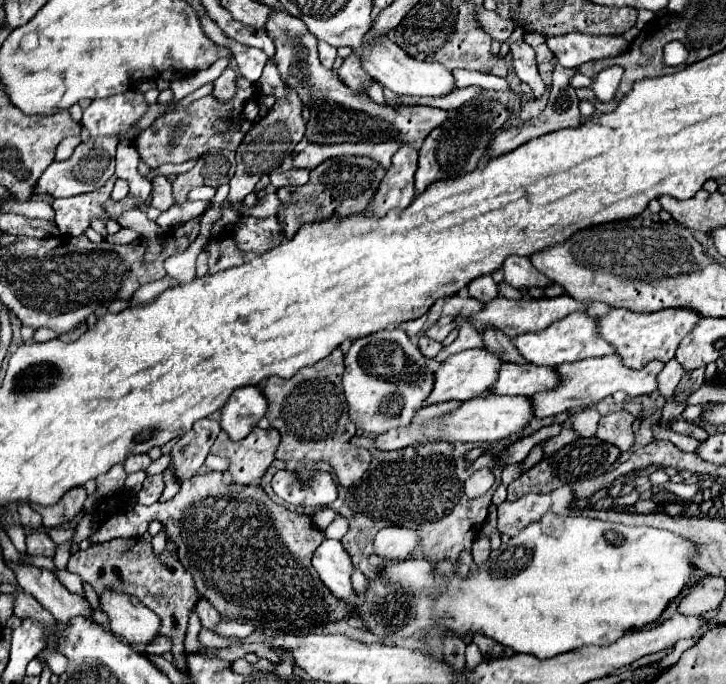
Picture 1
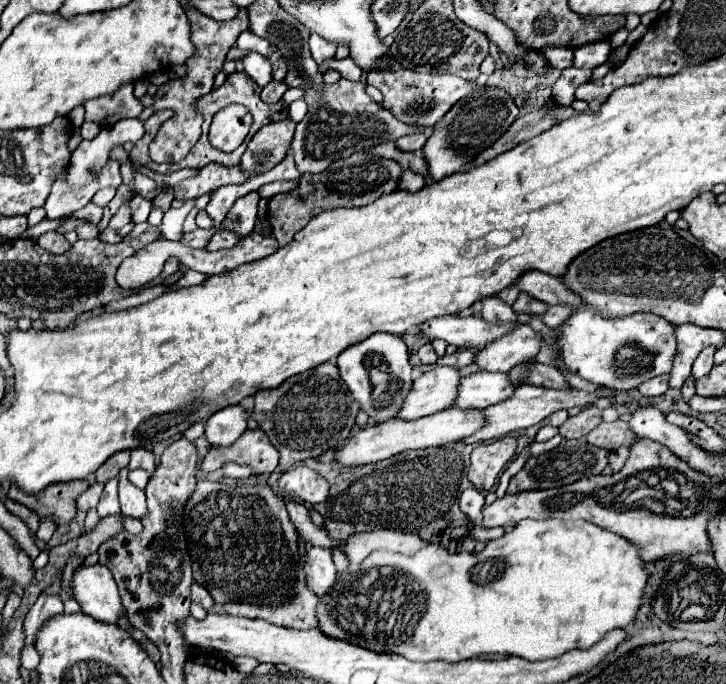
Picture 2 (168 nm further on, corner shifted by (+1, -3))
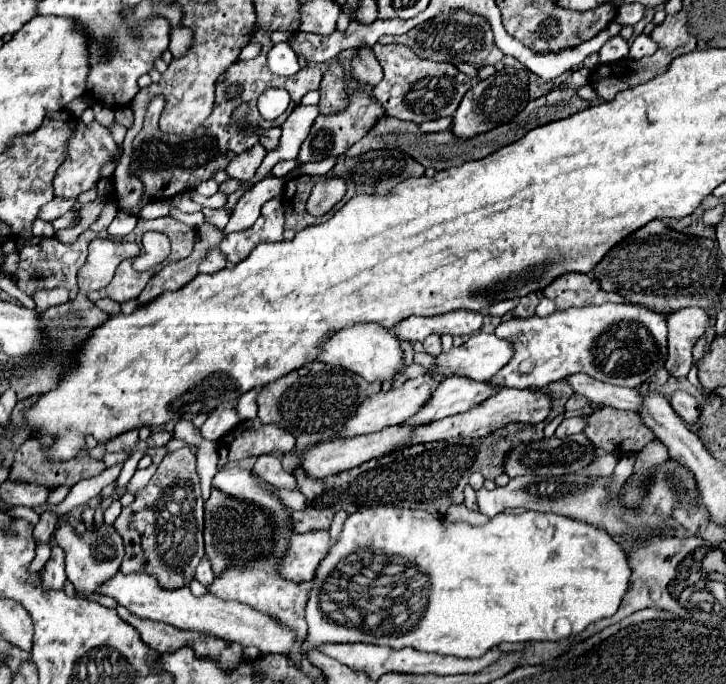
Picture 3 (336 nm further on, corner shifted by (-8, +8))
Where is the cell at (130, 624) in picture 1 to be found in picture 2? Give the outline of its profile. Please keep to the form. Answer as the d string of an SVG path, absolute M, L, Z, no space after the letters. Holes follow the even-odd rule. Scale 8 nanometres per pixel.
M102 564L78 566L72 574L72 592L82 612L100 622L116 624L124 610L112 572Z

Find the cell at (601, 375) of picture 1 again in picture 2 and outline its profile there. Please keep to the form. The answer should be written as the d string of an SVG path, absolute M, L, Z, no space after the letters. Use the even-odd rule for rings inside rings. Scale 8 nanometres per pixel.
M522 384L516 388L514 396L508 400L502 400L496 406L488 406L484 410L484 428L480 428L480 432L474 432L472 436L460 440L462 444L478 444L478 442L486 442L486 440L496 440L496 438L504 438L514 430L524 430L530 428L538 422L542 422L544 418L548 418L550 414L554 414L556 410L570 410L574 406L586 406L590 404L594 398L606 398L610 394L616 394L612 390L606 388L598 388L598 394L588 394L584 390L576 390L576 388L568 388L568 390L552 390L552 388L538 388L532 384Z

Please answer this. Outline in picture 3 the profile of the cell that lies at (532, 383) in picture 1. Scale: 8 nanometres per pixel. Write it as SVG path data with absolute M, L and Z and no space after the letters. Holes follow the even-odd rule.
M465 375L461 377L445 377L441 385L437 387L437 393L429 399L429 405L417 413L417 417L411 417L405 421L407 425L425 425L455 413L465 413L467 409L477 407L493 393L499 393L501 385L489 385L489 381L473 381Z

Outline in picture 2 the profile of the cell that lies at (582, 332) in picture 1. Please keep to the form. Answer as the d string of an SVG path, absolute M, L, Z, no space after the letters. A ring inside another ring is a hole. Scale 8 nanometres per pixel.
M520 326L512 334L486 344L476 352L474 364L484 372L508 372L516 364L534 360L540 350L540 336L530 326Z

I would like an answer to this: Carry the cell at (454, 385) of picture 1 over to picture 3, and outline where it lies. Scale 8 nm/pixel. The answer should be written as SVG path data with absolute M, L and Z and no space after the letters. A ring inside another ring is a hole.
M423 373L423 375L415 377L415 379L407 379L399 387L377 393L375 397L369 397L367 401L361 403L361 409L357 409L357 413L347 421L345 429L337 437L365 435L365 433L373 433L373 431L379 431L379 429L389 427L389 425L405 423L409 417L413 417L429 401L429 397L433 397L437 387L439 387L439 377L435 377L433 373Z

